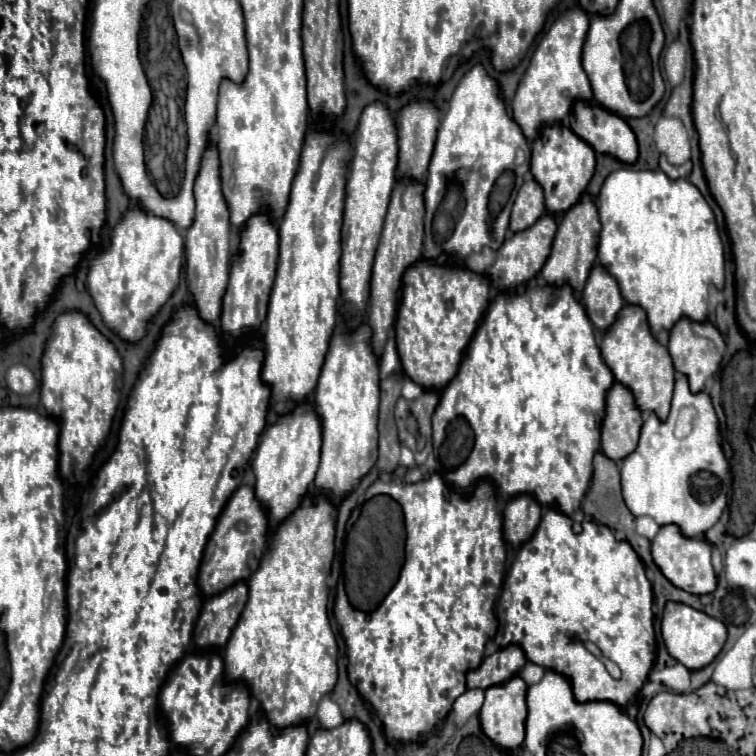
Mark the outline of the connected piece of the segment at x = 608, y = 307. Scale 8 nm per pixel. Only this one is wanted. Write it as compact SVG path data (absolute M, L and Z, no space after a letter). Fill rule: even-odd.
M602 264L592 266L582 290L582 304L586 306L588 318L602 332L612 324L612 320L616 320L616 312L624 306L616 278Z

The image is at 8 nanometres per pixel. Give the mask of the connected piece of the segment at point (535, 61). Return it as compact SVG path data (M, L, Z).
M580 6L570 8L550 26L550 30L536 46L532 60L512 98L514 120L522 126L522 132L526 136L534 138L544 124L564 120L574 100L592 100L592 88L580 64L580 44L584 44L584 32L588 32L588 24L590 16Z

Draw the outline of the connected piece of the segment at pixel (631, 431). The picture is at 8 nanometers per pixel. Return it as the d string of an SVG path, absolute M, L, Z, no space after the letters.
M614 382L606 394L600 438L602 452L612 460L624 458L632 448L636 448L642 422L642 412L634 402L632 392L624 384Z

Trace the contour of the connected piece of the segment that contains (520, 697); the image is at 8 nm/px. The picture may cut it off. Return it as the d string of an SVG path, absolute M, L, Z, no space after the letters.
M512 676L510 680L486 690L480 724L500 748L512 750L524 742L526 690L528 686L520 676Z

